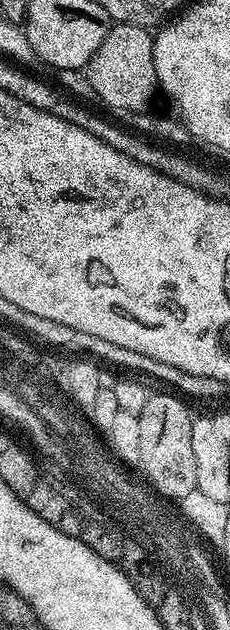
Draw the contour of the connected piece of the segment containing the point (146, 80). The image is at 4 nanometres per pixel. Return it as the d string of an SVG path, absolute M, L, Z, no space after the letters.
M126 24L113 25L107 36L92 53L86 67L88 83L97 92L101 103L112 110L125 110L125 115L149 109L152 93L157 93L156 57L152 51L153 35L145 27Z

